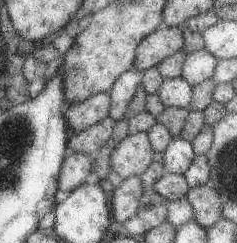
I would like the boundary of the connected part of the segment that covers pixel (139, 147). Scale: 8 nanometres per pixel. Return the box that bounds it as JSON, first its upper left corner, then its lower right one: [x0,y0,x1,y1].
[109,132,154,180]

